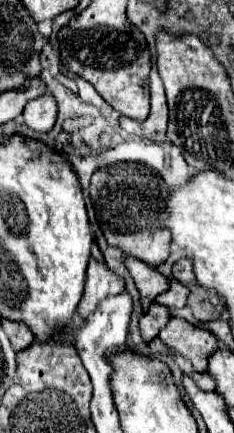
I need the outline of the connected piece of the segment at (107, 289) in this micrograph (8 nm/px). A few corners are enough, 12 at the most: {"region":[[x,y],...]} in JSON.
{"region":[[91,257],[77,311],[83,319],[101,299],[125,291],[107,263]]}

